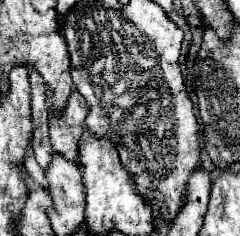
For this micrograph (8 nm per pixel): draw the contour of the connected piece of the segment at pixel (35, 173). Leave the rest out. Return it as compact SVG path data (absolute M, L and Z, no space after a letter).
M29 141L29 147L27 147L27 153L25 153L25 169L29 171L29 175L41 185L41 187L45 187L47 189L47 181L45 181L45 173L39 169L39 163L35 161L35 157L33 157L33 151L31 151L31 141Z

